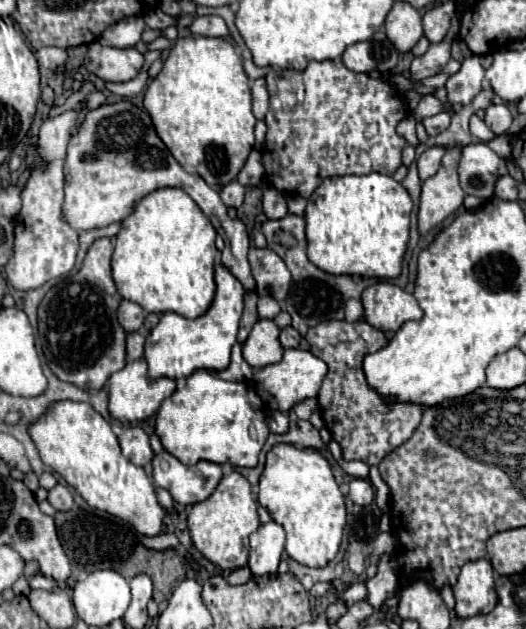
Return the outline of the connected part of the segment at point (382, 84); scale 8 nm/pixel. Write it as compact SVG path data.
M334 58L334 60L322 60L322 62L310 62L302 72L296 72L296 70L280 70L280 68L274 68L266 74L266 80L268 80L268 92L270 92L270 110L266 114L266 126L268 126L268 134L266 134L266 144L264 144L264 168L266 168L266 178L268 182L278 188L280 192L284 194L300 194L304 198L308 198L320 184L322 180L326 178L332 178L332 176L346 176L346 174L356 174L356 176L364 176L364 174L370 174L370 172L380 172L380 174L392 174L400 164L402 164L402 148L406 146L406 140L402 136L396 134L396 126L398 122L408 114L406 110L406 104L404 104L404 98L402 94L386 80L382 78L370 78L368 74L356 74L352 70L348 70L344 64L342 64L342 58Z

